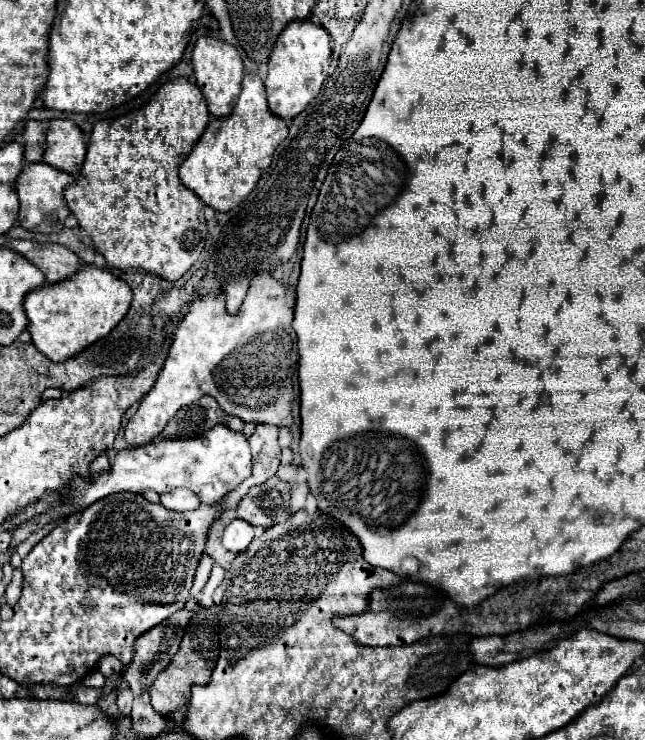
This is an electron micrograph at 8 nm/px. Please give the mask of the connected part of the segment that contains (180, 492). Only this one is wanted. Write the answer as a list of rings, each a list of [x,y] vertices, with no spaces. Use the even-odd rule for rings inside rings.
[[[176,488],[166,494],[160,494],[160,504],[174,512],[188,512],[188,510],[196,510],[200,506],[200,500],[190,490]]]

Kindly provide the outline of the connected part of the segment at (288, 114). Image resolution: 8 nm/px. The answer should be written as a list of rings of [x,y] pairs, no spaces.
[[[310,20],[290,22],[280,34],[268,60],[268,76],[264,80],[264,86],[268,94],[270,112],[282,120],[294,118],[300,112],[304,112],[304,108],[322,90],[322,84],[328,74],[328,66],[330,66],[330,56],[332,56],[330,36],[322,26]]]

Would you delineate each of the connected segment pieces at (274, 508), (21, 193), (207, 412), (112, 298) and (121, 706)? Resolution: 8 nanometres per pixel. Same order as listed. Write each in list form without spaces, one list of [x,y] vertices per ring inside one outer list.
[[[274,476],[268,482],[254,486],[244,496],[244,500],[236,510],[236,516],[250,522],[252,526],[268,528],[286,518],[288,504],[290,504],[290,484]]]
[[[44,162],[26,164],[20,178],[16,180],[16,192],[20,198],[20,216],[18,216],[20,226],[30,232],[42,232],[42,234],[60,232],[64,228],[64,220],[70,214],[70,208],[66,206],[66,200],[64,200],[64,190],[72,182],[76,182],[72,174],[46,166]]]
[[[204,396],[192,406],[184,406],[172,420],[176,422],[168,422],[168,426],[160,432],[158,440],[198,438],[204,436],[208,430],[212,430],[212,426],[216,424],[224,424],[234,432],[244,428],[244,422],[240,418],[224,414],[224,410],[220,410],[218,402],[212,396]]]
[[[94,266],[82,268],[76,276],[68,278],[66,282],[42,286],[42,288],[30,292],[30,294],[26,296],[26,300],[24,300],[26,316],[28,316],[28,320],[30,320],[28,332],[32,334],[32,344],[34,344],[46,358],[50,358],[52,362],[68,360],[68,358],[76,356],[80,350],[84,350],[86,346],[90,346],[90,344],[94,344],[96,340],[108,336],[110,330],[126,316],[130,304],[132,304],[132,290],[130,290],[130,286],[128,286],[122,278],[112,276],[108,270],[94,268]]]
[[[118,690],[118,698],[116,698],[116,704],[118,704],[118,710],[120,710],[120,716],[130,716],[130,708],[132,708],[132,692],[130,690]]]

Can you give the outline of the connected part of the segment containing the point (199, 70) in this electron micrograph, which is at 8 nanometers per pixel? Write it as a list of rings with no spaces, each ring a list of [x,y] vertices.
[[[200,38],[192,52],[192,64],[194,64],[196,84],[206,98],[210,114],[214,118],[228,116],[232,108],[236,106],[236,98],[240,94],[240,86],[244,78],[244,66],[242,66],[242,58],[238,50],[232,44],[218,38]]]

